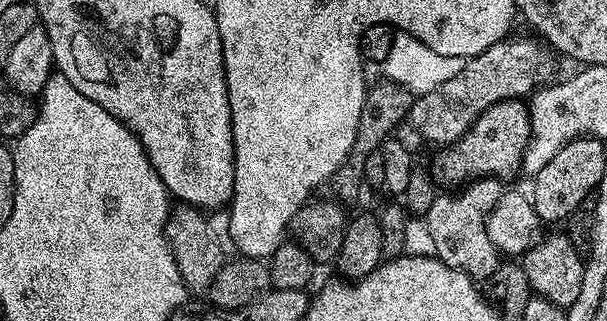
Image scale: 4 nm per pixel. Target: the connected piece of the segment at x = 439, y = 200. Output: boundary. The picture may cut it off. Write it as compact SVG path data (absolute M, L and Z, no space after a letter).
M478 177L475 181L468 182L467 187L460 190L458 197L452 197L452 192L442 192L435 199L435 203L431 203L431 211L427 211L423 220L427 223L427 227L431 227L431 239L435 239L435 256L437 260L449 265L453 269L461 269L474 279L484 279L490 277L498 267L499 254L497 248L491 243L491 239L487 235L487 219L489 212L493 210L493 202L501 198L503 192L502 182L496 177Z

